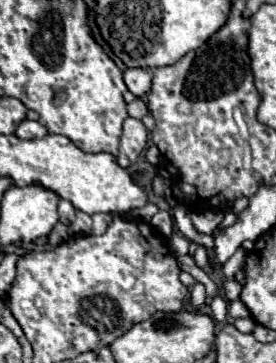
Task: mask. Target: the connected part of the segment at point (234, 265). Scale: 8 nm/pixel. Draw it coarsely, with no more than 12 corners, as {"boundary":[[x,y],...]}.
{"boundary":[[246,250],[238,252],[224,264],[224,276],[232,278],[246,264]]}

